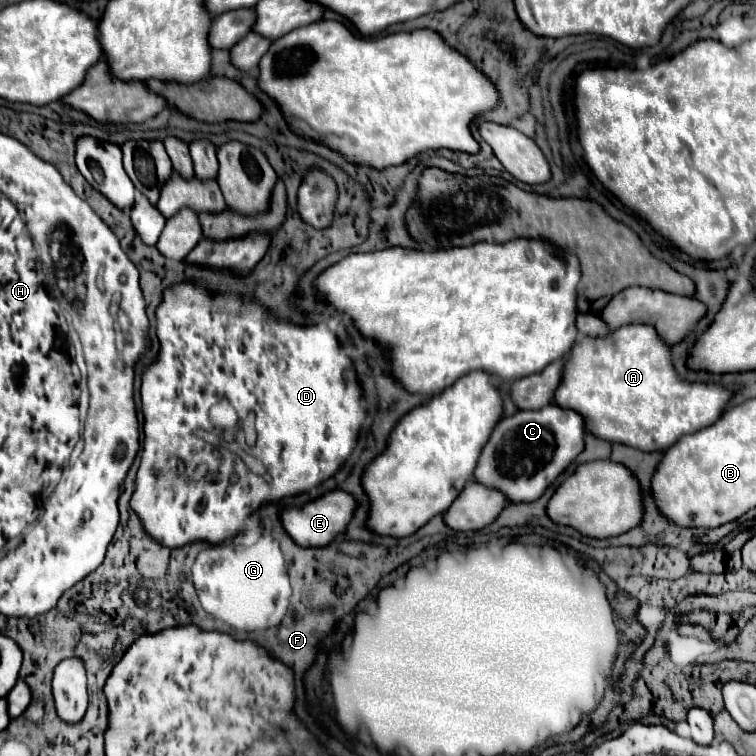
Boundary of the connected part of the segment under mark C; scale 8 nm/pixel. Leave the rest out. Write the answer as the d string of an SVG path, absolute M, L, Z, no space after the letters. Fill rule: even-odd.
M556 403L538 411L518 411L504 417L494 429L490 441L482 449L480 463L474 471L474 479L500 489L514 501L536 501L548 485L584 451L586 419L572 409L564 409Z

